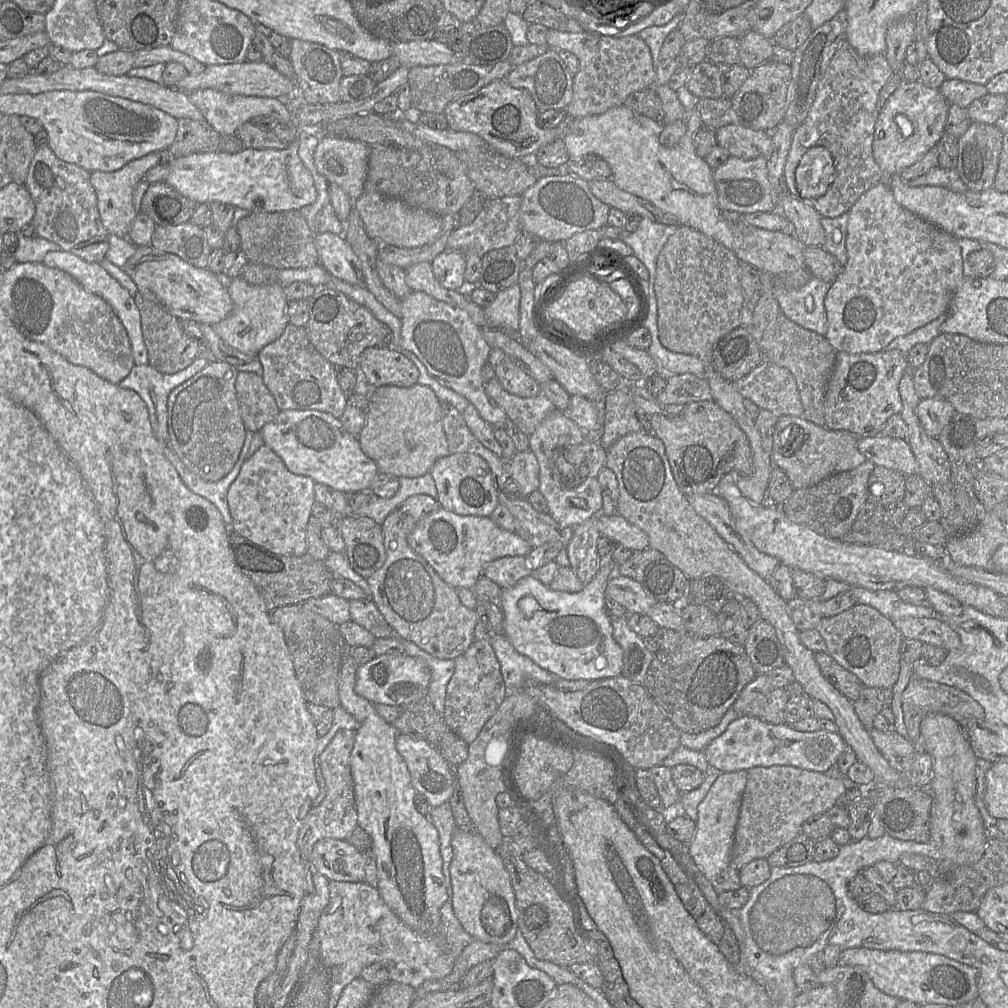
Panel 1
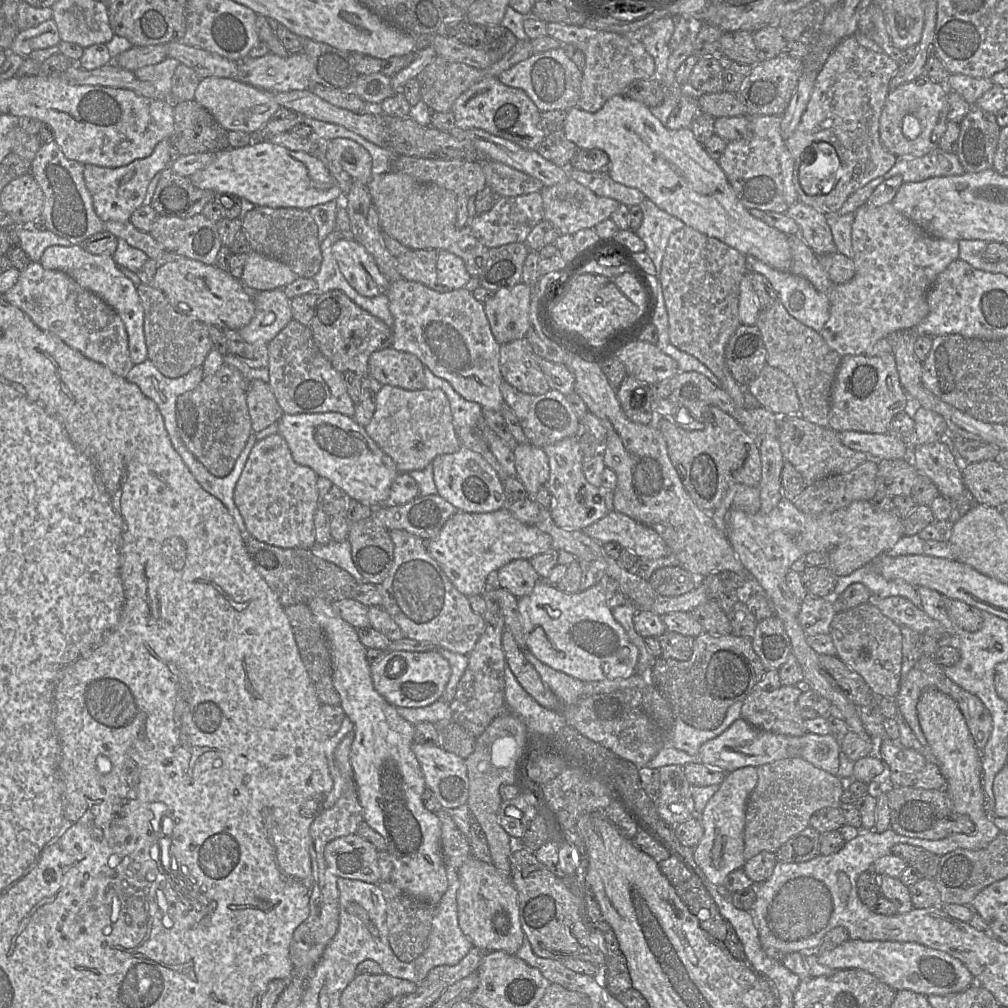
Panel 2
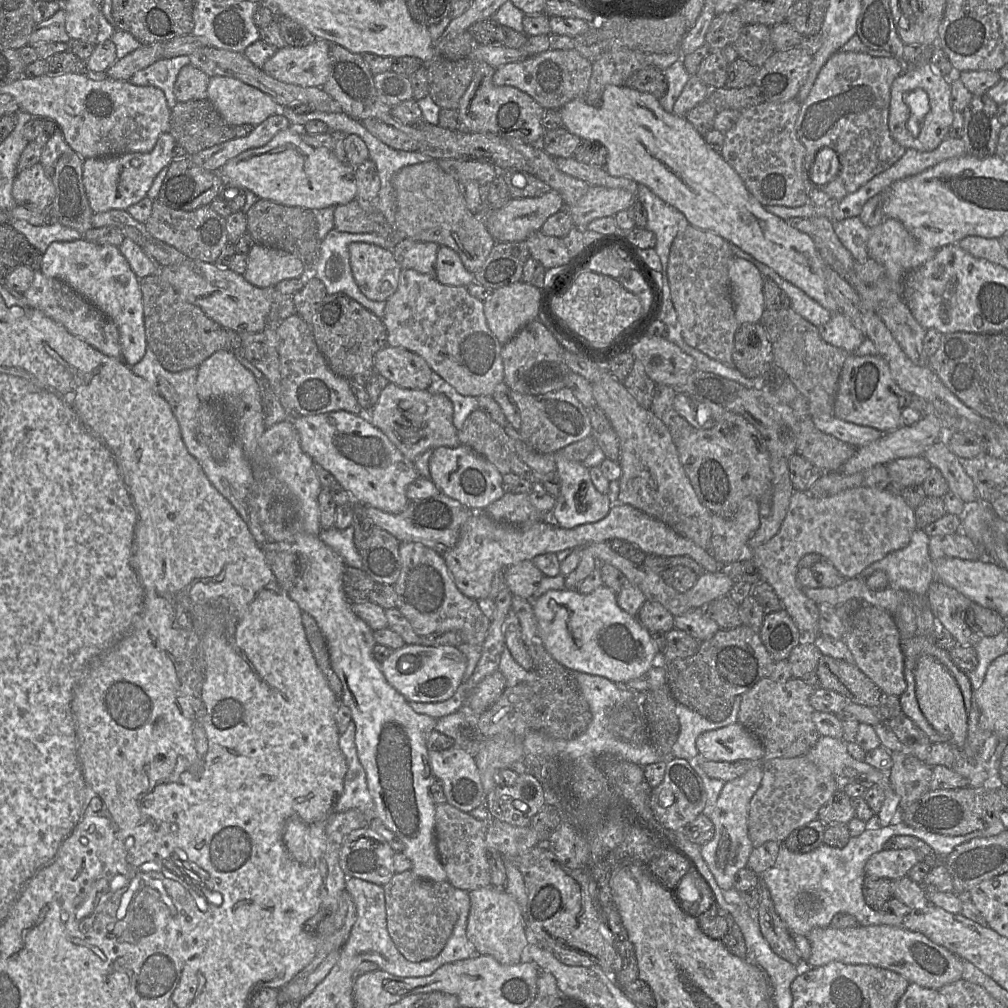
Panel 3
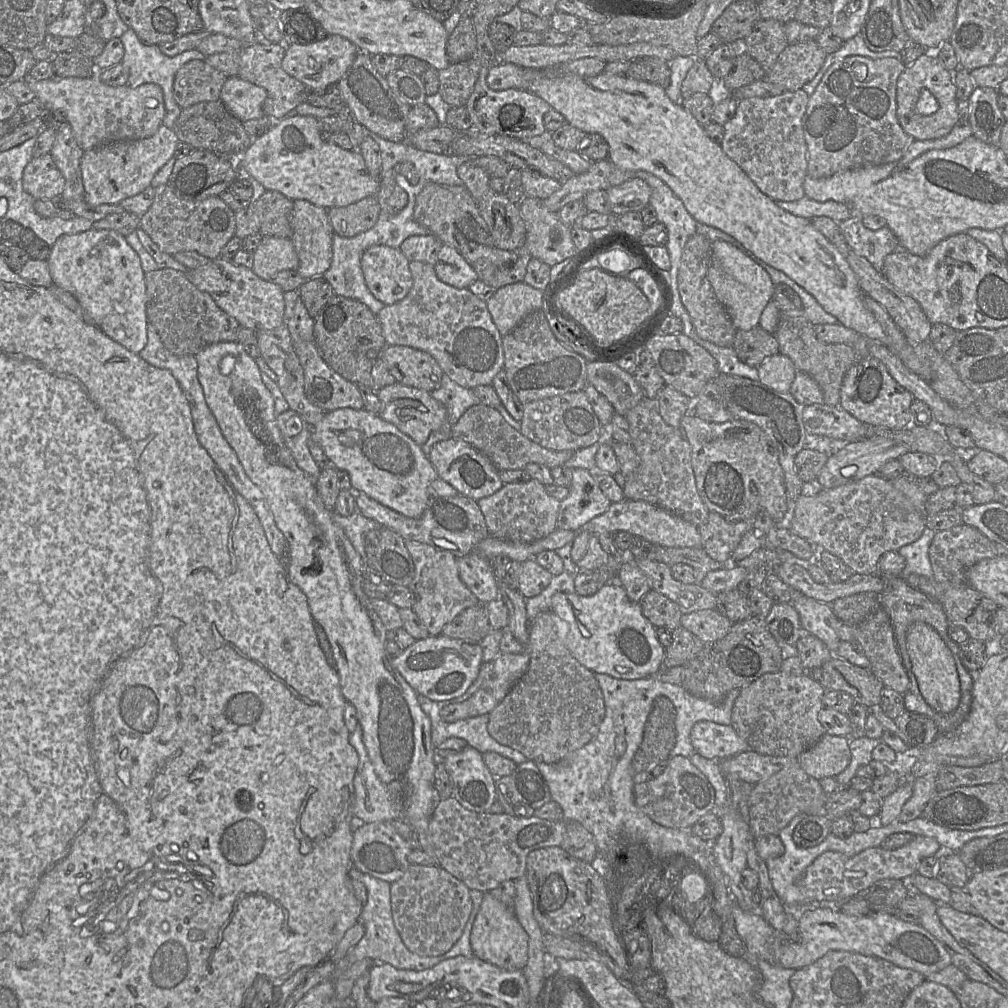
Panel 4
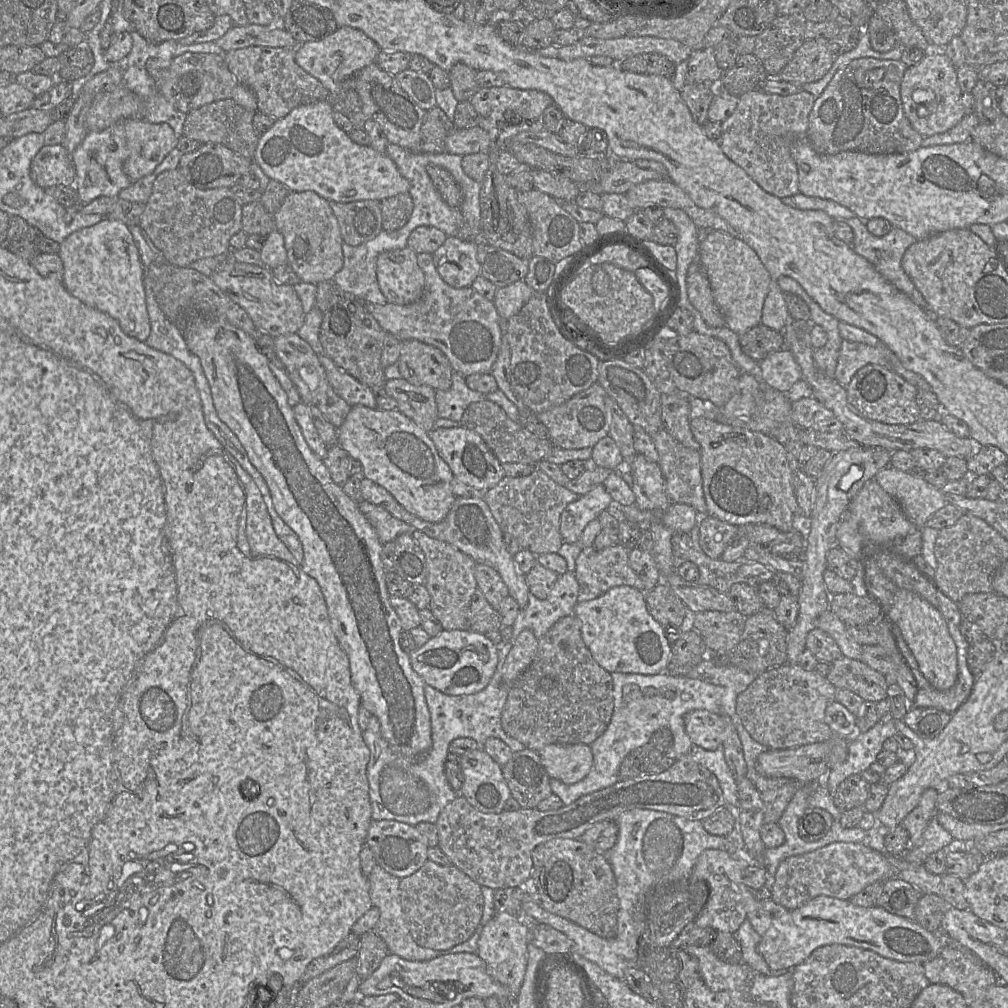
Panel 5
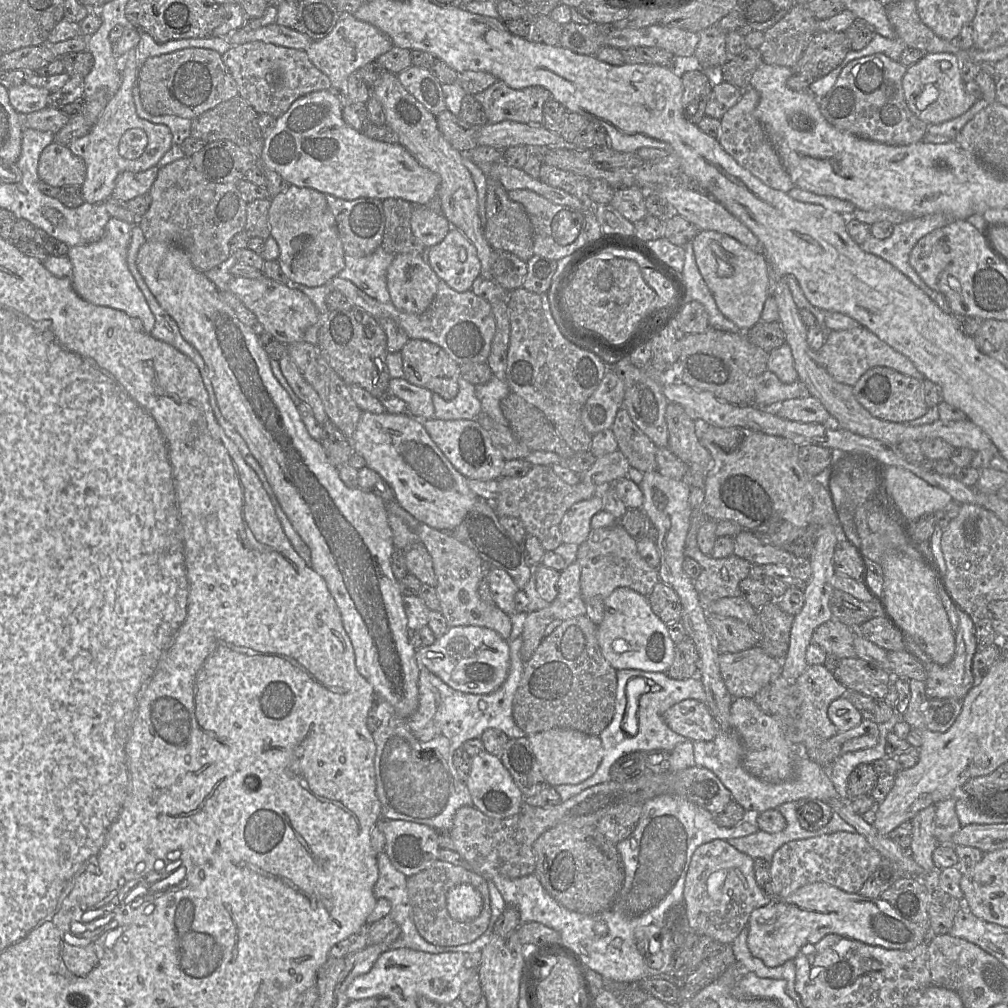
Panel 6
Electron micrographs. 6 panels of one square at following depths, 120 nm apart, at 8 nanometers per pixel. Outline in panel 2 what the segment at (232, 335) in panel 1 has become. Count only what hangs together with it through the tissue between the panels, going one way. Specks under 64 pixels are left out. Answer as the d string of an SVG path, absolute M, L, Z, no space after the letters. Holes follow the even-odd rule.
M282 288L260 291L252 298L254 316L238 332L248 343L268 344L292 319L290 299Z

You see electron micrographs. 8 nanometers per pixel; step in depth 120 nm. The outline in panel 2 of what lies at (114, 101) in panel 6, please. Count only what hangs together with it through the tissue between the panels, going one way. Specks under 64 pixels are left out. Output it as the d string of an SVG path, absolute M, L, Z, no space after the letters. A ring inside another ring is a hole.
M166 138L160 141L152 154L146 158L137 159L131 163L108 168L87 164L84 167L85 185L91 194L93 207L98 217L103 221L127 222L133 212L143 205L148 185L152 178L171 164L171 143Z

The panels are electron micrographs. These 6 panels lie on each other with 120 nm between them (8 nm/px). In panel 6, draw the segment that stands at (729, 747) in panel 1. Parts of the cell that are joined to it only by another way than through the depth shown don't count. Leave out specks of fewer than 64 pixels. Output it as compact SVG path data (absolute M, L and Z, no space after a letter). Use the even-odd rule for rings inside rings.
M683 700L663 714L664 722L675 733L691 741L711 741L719 732L708 706L698 700Z

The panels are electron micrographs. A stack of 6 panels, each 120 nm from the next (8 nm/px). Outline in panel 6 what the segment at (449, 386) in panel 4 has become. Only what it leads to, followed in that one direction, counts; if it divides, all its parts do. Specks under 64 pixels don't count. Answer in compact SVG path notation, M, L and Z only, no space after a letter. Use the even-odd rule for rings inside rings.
M461 376L459 391L452 400L445 400L432 393L434 417L441 420L476 419L481 413L481 403L475 395L475 386Z

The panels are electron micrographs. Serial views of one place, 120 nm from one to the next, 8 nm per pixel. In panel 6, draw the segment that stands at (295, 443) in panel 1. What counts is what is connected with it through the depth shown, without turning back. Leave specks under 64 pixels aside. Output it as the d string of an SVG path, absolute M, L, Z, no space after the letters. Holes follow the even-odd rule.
M362 411L356 429L350 439L353 451L362 456L368 468L377 472L392 488L395 500L421 524L443 532L451 532L464 520L478 501L469 486L468 479L458 472L440 451L424 428L422 421L408 413L374 414Z

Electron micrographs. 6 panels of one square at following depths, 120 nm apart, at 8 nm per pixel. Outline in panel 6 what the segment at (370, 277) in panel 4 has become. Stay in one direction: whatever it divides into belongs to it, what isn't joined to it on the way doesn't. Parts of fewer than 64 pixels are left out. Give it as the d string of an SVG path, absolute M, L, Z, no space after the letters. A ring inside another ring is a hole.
M398 254L387 269L391 303L402 312L421 314L432 303L439 280L422 254Z

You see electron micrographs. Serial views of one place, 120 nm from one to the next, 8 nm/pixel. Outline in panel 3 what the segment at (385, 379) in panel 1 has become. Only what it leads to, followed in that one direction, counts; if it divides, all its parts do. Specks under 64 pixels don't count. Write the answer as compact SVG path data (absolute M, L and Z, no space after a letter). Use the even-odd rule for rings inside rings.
M385 346L374 356L374 371L406 389L425 390L431 384L432 369L418 354L403 347Z

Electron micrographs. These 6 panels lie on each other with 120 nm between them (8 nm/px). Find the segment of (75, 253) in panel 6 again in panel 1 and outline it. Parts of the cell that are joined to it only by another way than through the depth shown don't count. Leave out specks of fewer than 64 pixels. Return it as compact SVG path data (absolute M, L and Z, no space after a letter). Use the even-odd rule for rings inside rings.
M51 251L48 252L42 262L44 265L60 269L73 277L85 290L95 294L105 300L112 308L122 325L124 326L132 349L133 361L137 366L148 363L148 353L145 346L140 312L134 302L134 297L124 288L116 279L114 279L99 263L89 263L80 257L72 254L70 251Z

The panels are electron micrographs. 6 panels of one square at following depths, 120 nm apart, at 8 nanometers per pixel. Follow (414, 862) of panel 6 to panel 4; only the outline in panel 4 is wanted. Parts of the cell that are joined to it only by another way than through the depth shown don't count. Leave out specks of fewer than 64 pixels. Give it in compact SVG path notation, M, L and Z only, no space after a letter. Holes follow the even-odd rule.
M390 822L358 823L353 832L351 847L352 866L364 874L389 883L400 879L410 866L411 845L395 830Z

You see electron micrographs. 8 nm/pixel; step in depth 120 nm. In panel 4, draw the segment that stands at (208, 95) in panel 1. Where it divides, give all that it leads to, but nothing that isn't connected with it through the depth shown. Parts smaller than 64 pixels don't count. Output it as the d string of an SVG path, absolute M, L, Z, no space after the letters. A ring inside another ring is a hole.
M237 76L228 77L220 93L220 100L226 108L242 122L264 116L266 97L264 88Z

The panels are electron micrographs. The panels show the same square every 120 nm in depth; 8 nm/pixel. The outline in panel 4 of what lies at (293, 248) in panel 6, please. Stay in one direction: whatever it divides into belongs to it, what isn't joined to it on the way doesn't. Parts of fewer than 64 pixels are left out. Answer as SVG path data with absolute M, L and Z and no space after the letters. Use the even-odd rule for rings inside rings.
M294 200L291 212L291 241L299 258L298 273L305 280L312 277L323 277L329 269L333 251L334 230L328 218L328 209L318 207L307 200Z

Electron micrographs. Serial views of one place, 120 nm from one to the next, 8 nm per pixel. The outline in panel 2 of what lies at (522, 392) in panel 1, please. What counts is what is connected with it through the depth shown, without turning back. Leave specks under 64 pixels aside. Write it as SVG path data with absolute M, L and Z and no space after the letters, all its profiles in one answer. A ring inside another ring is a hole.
M525 337L501 344L499 367L503 379L523 393L545 394L550 386L538 366L538 357Z

